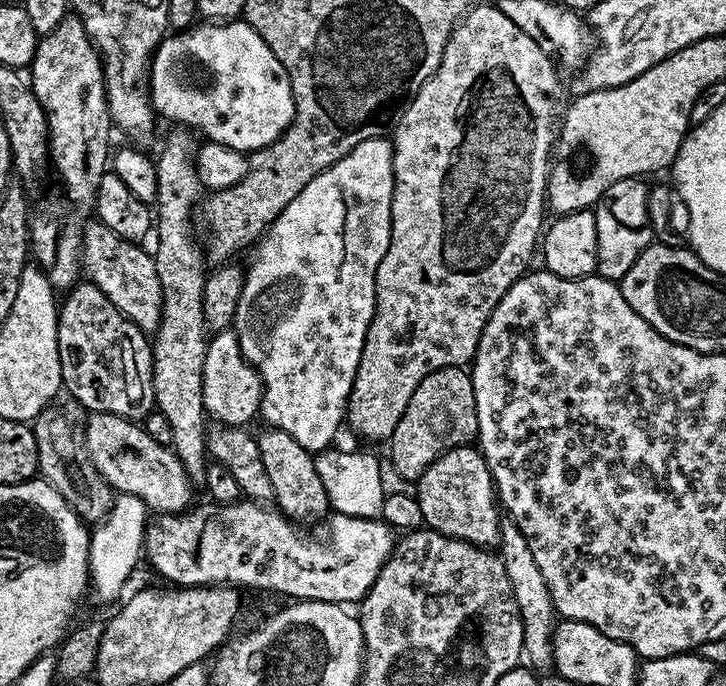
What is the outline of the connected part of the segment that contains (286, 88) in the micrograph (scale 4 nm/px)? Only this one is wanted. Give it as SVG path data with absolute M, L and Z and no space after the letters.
M243 19L200 23L204 24L197 28L188 28L185 32L173 31L165 35L157 46L150 69L153 109L159 115L161 112L166 119L173 120L173 125L183 126L197 133L205 132L208 135L205 137L211 143L225 144L235 152L251 154L270 146L292 125L296 113L290 78L282 62L274 58L270 46L266 46L266 42L262 42L260 35L245 24Z

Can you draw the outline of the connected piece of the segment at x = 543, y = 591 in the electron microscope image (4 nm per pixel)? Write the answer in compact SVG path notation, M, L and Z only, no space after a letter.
M504 518L500 521L498 555L504 564L506 578L510 578L510 590L514 594L514 602L518 606L518 614L522 618L523 655L526 660L529 660L527 663L533 669L551 669L553 667L552 633L556 631L558 613L550 598L546 578L542 578L542 570L538 570L538 562L534 562L534 554L530 554L530 546L513 520Z

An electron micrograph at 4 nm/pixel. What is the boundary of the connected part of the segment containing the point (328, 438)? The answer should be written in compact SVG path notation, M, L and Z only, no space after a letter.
M377 138L375 140L367 140L366 142L358 142L358 146L354 146L354 150L350 150L350 154L346 154L338 162L334 162L334 166L330 166L322 174L318 174L310 182L306 182L306 186L298 194L298 198L294 198L294 202L290 202L290 206L286 206L286 210L282 210L282 214L278 219L272 223L271 228L264 233L262 239L255 245L254 251L256 251L256 257L253 258L249 264L246 264L246 271L244 274L244 285L242 286L242 294L238 298L238 310L236 311L236 319L234 321L234 331L238 342L240 343L240 349L242 354L248 360L249 364L255 368L258 375L260 375L260 382L264 385L264 393L260 399L260 411L259 415L264 416L264 424L270 428L277 428L282 430L286 434L290 434L290 438L294 438L294 442L298 442L298 446L302 446L310 453L323 452L325 448L333 447L334 441L332 440L336 436L336 431L339 430L340 424L345 423L346 409L348 407L348 395L352 389L352 383L356 377L356 371L358 370L358 362L362 358L362 346L364 345L364 339L368 333L368 327L372 321L372 315L376 309L376 271L378 266L382 262L382 258L386 254L386 250L390 246L390 230L392 229L392 195L394 194L394 166L392 165L392 145L387 139Z

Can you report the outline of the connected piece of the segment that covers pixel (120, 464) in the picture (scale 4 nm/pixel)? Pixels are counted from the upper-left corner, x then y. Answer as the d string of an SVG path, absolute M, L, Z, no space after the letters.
M94 412L86 420L86 447L101 481L117 493L136 495L156 514L183 512L189 507L194 485L171 447L160 445L139 423L105 412Z

